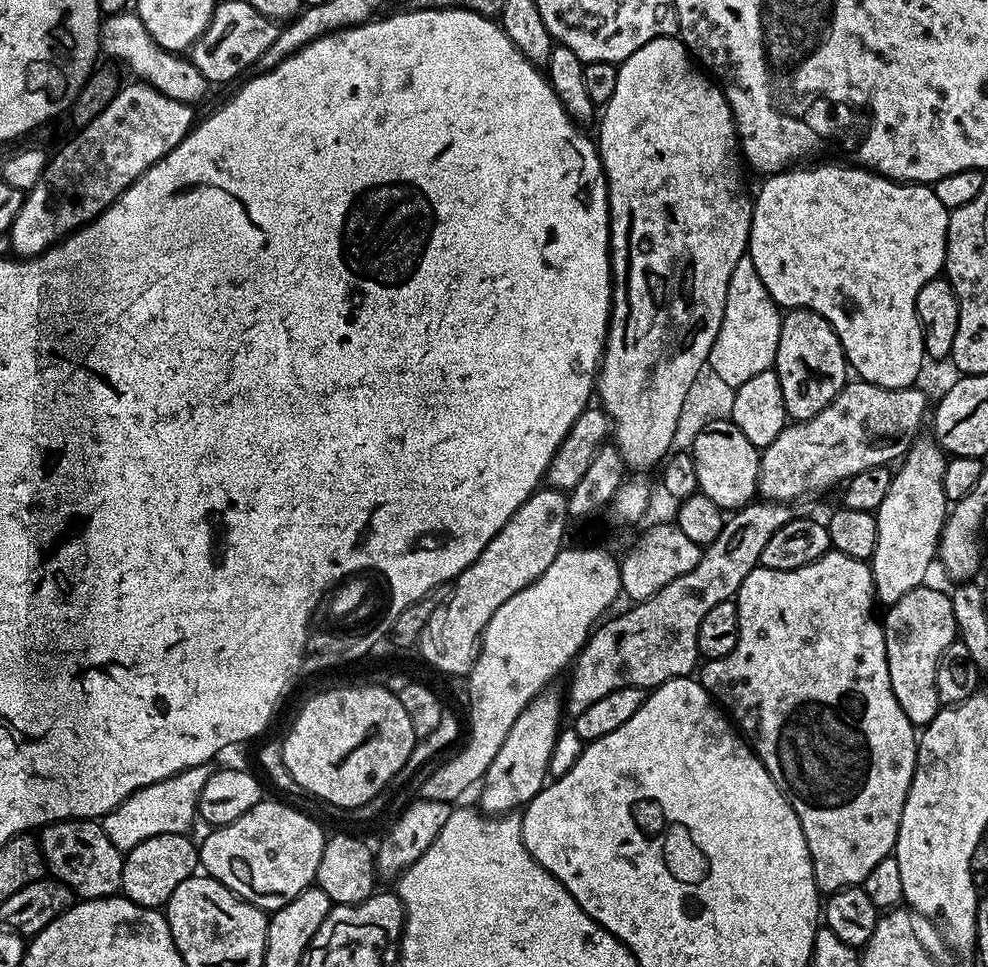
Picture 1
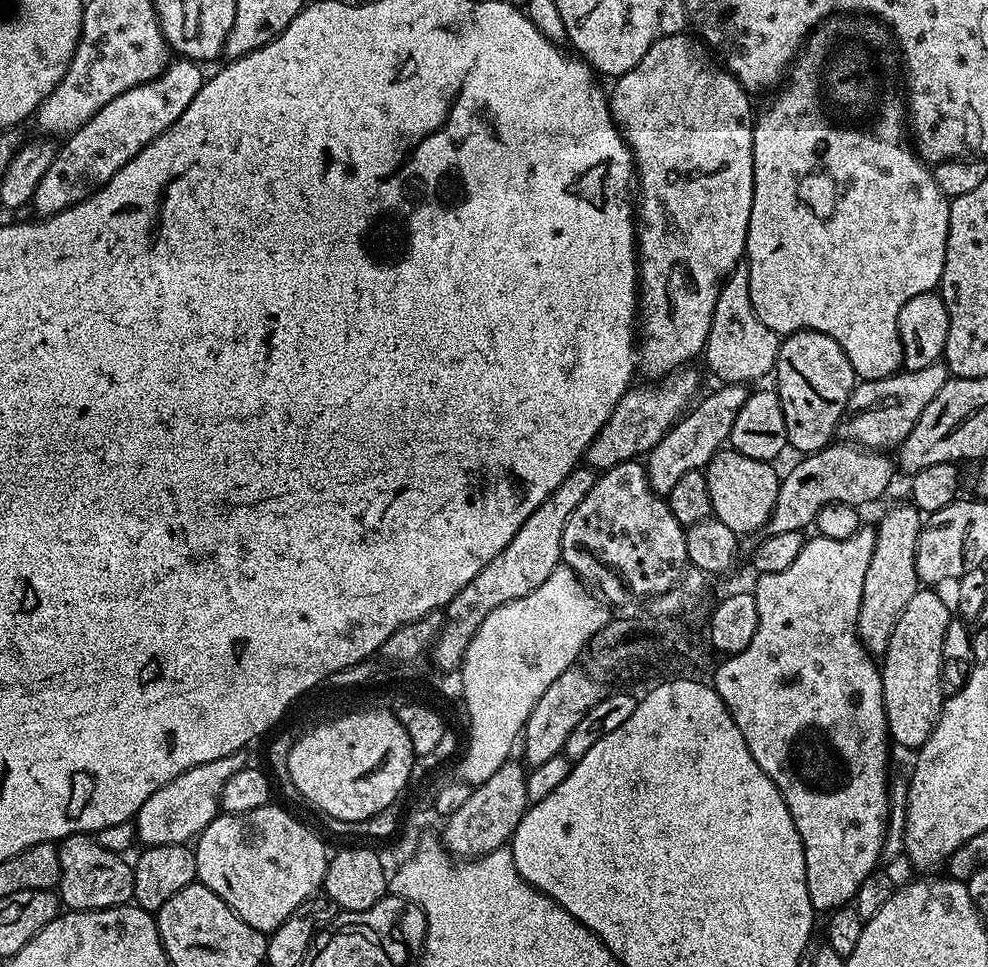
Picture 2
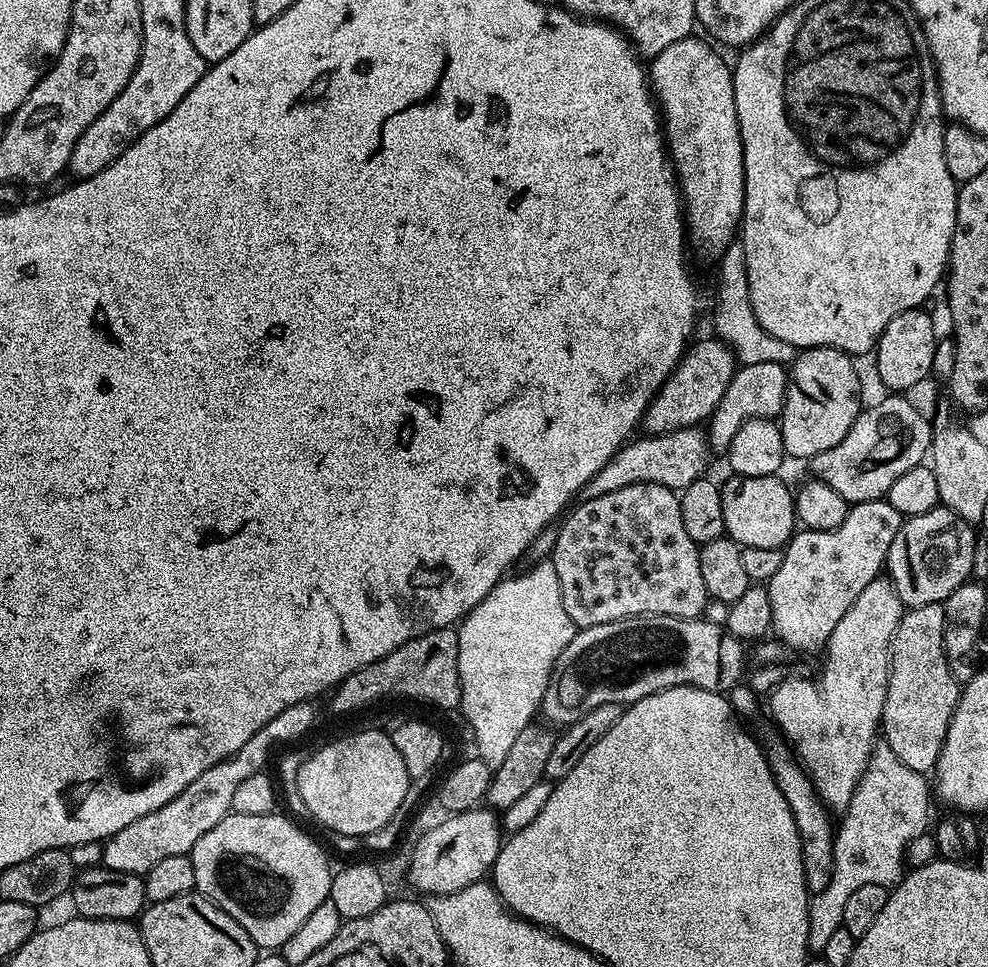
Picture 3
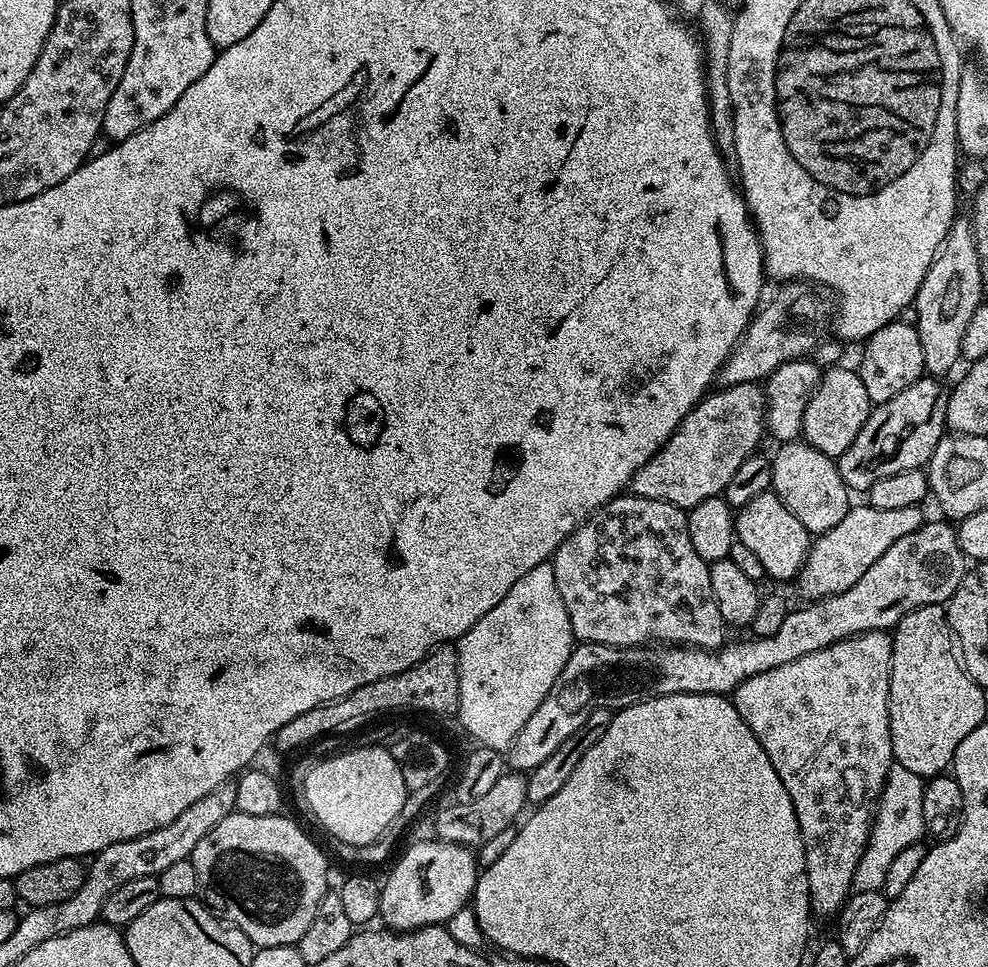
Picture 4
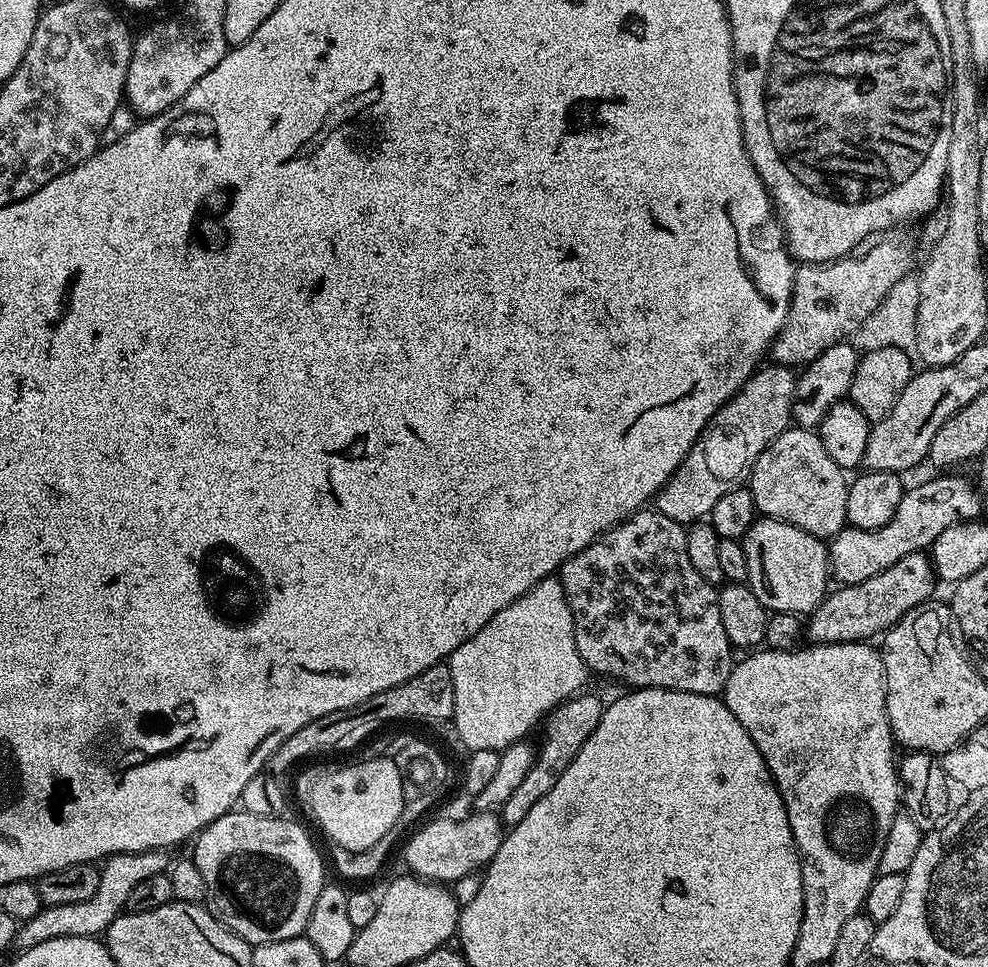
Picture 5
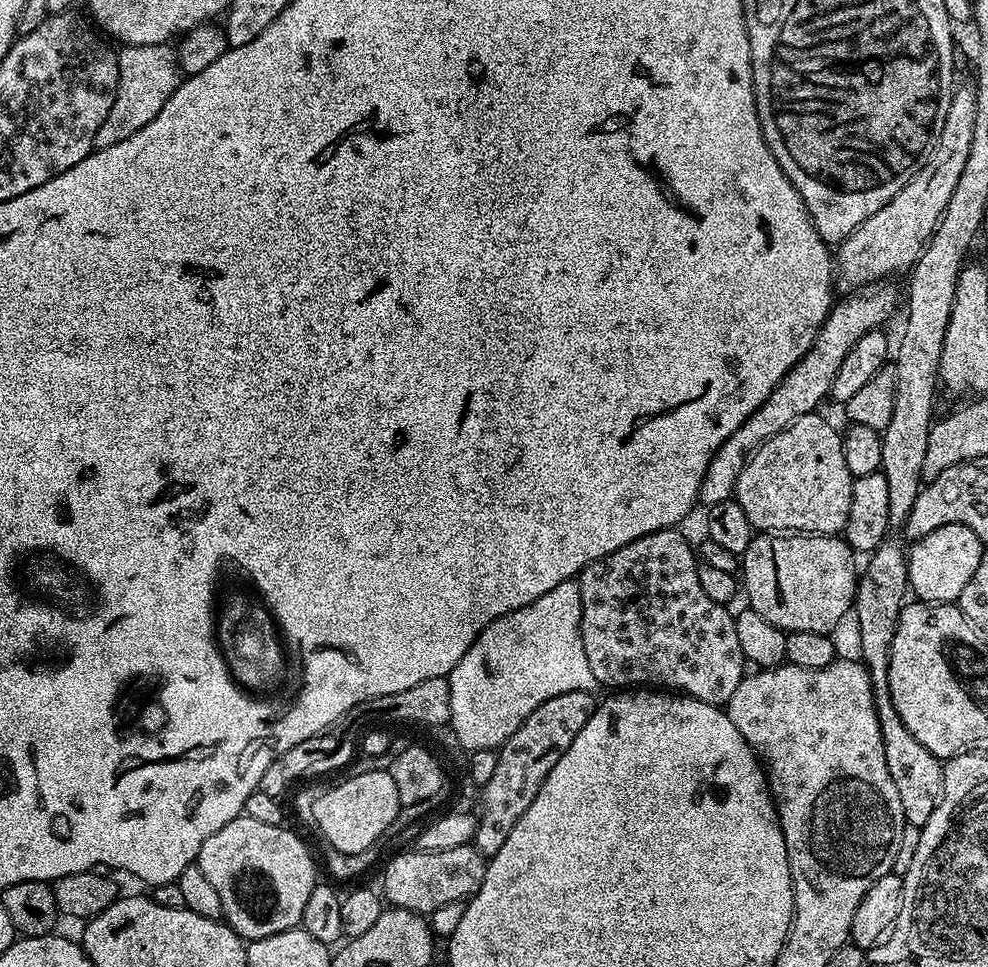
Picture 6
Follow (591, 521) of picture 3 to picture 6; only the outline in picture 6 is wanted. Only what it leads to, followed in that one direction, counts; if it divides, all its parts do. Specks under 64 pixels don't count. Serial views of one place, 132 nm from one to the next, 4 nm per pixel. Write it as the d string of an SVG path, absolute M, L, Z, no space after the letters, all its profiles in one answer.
M663 528L657 532L646 534L618 550L614 554L606 554L598 562L590 562L581 571L578 577L580 585L580 601L582 602L582 618L580 619L580 633L582 634L582 646L586 650L586 662L590 662L590 670L594 670L594 678L597 685L604 684L608 690L628 690L633 686L647 686L652 690L671 690L676 694L692 696L707 704L717 706L727 705L728 699L738 690L738 682L742 682L746 675L746 661L742 654L742 646L738 646L738 632L736 630L736 618L725 605L714 602L702 591L698 583L698 556L688 545L686 537L676 528Z

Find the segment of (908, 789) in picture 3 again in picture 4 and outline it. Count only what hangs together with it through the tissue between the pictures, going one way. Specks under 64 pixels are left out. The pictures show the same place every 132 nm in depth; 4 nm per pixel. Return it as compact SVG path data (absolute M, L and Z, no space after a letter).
M893 763L888 771L884 789L876 801L876 810L872 821L872 829L866 842L866 850L858 862L858 870L854 870L852 892L866 892L883 889L886 872L902 850L912 843L923 841L926 836L924 819L922 818L922 798L924 797L925 777L910 774L906 766Z

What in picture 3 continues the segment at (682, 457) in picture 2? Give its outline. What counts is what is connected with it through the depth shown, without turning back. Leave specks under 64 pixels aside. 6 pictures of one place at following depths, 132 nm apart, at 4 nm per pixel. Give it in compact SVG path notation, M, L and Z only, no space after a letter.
M757 362L753 365L740 364L730 386L726 386L726 394L722 402L712 411L706 424L706 432L710 437L713 449L726 450L730 442L734 442L734 434L747 420L762 418L771 420L779 417L786 402L786 388L788 386L788 368L778 362Z

